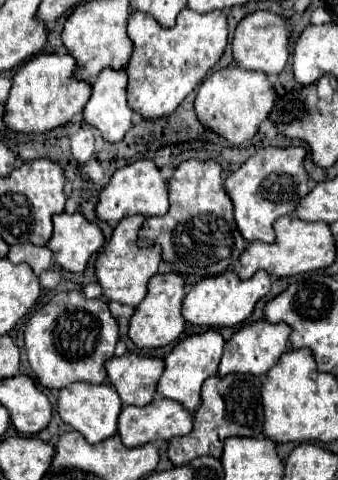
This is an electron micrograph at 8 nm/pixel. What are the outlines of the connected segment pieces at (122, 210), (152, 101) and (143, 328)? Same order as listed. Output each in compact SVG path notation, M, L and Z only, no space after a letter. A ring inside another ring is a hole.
M139 160L133 164L127 164L119 168L109 184L99 192L99 200L95 206L95 214L99 220L105 220L109 224L117 224L127 216L141 214L145 218L149 216L165 216L169 210L167 202L167 182L161 178L159 168L153 160Z
M185 8L179 12L177 24L173 28L161 28L151 16L143 12L131 12L127 34L133 42L133 54L125 68L129 76L129 106L145 120L157 120L161 116L173 114L185 96L203 82L205 74L221 58L227 46L227 18L221 10L195 14L193 10Z
M175 272L155 274L147 286L147 296L135 308L135 314L129 322L129 338L137 348L161 348L173 342L183 330L185 320L181 316L181 302L185 298L185 282Z

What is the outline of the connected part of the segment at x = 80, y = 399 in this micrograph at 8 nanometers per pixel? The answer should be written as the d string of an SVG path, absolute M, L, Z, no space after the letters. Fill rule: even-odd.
M77 382L59 390L57 412L61 420L69 424L73 430L77 430L89 444L97 444L117 432L117 416L121 412L121 400L111 384L91 386L85 382Z

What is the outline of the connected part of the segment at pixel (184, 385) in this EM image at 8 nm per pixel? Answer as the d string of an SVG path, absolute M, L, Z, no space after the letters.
M207 330L207 332L201 332L201 334L187 336L165 356L165 370L163 370L163 376L157 382L157 392L163 398L179 402L189 412L195 412L201 404L201 396L199 396L201 384L209 376L217 374L221 354L223 354L223 338L217 330Z

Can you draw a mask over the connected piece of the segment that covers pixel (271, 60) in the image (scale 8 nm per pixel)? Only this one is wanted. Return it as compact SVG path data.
M257 10L253 14L247 14L237 24L233 40L231 40L233 62L243 70L265 72L267 76L279 74L289 60L289 50L287 50L289 32L291 32L291 24L287 24L287 20L283 20L277 14L271 14L271 12L265 12L265 10Z

